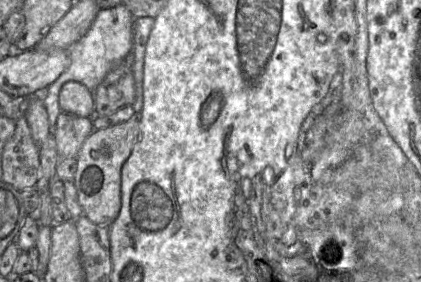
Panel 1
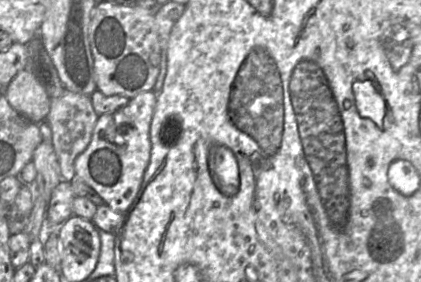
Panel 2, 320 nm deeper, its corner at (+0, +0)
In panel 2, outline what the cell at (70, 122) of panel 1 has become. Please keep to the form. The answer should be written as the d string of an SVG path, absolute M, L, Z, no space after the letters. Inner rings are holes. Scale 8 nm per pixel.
M65 90L61 96L50 99L50 110L45 120L52 131L52 145L60 166L62 180L71 182L75 177L75 159L90 143L97 119L98 115L93 109L89 96Z

